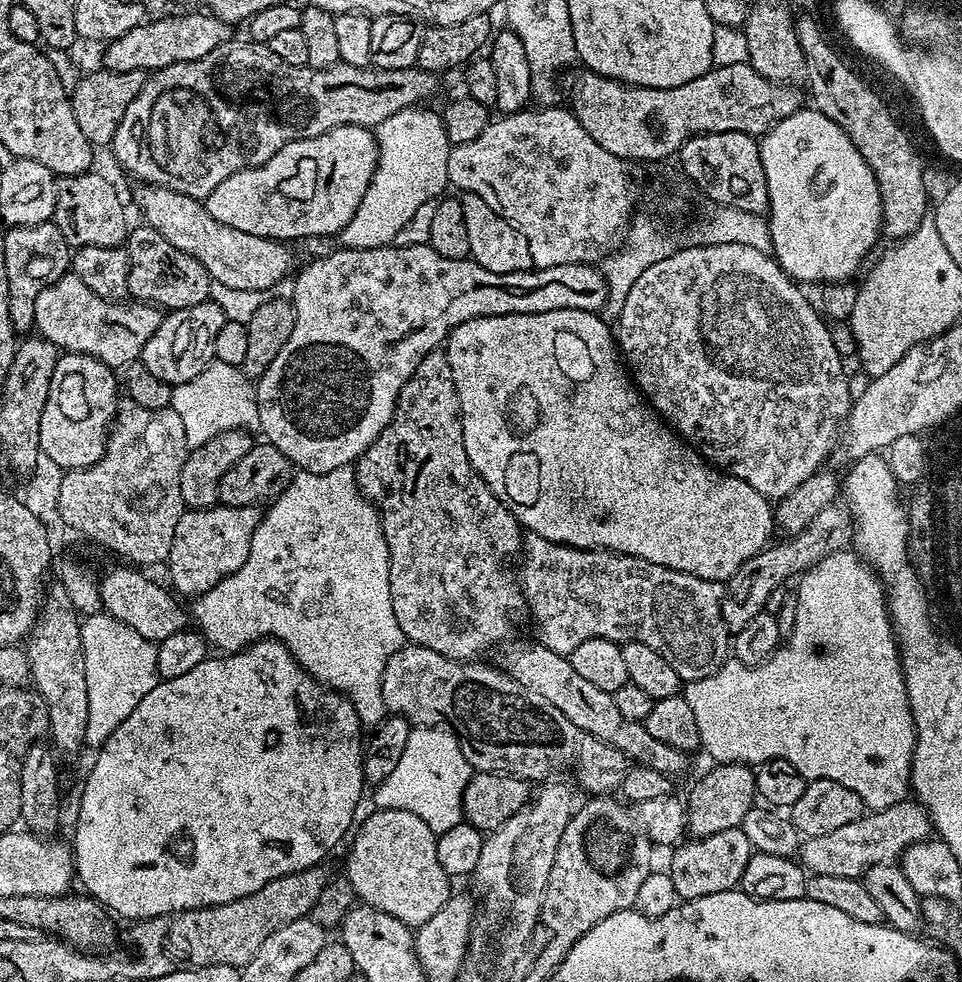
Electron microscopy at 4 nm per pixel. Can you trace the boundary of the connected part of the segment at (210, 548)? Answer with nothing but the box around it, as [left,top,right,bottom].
[166,506,261,598]

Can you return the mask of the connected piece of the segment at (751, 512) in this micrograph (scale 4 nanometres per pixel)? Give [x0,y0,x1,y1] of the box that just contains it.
[446,308,774,582]

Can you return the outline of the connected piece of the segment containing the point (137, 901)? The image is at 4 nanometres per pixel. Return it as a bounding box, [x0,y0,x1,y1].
[74,638,366,922]

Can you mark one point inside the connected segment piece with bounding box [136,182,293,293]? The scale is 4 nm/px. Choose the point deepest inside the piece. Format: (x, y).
(233, 258)

